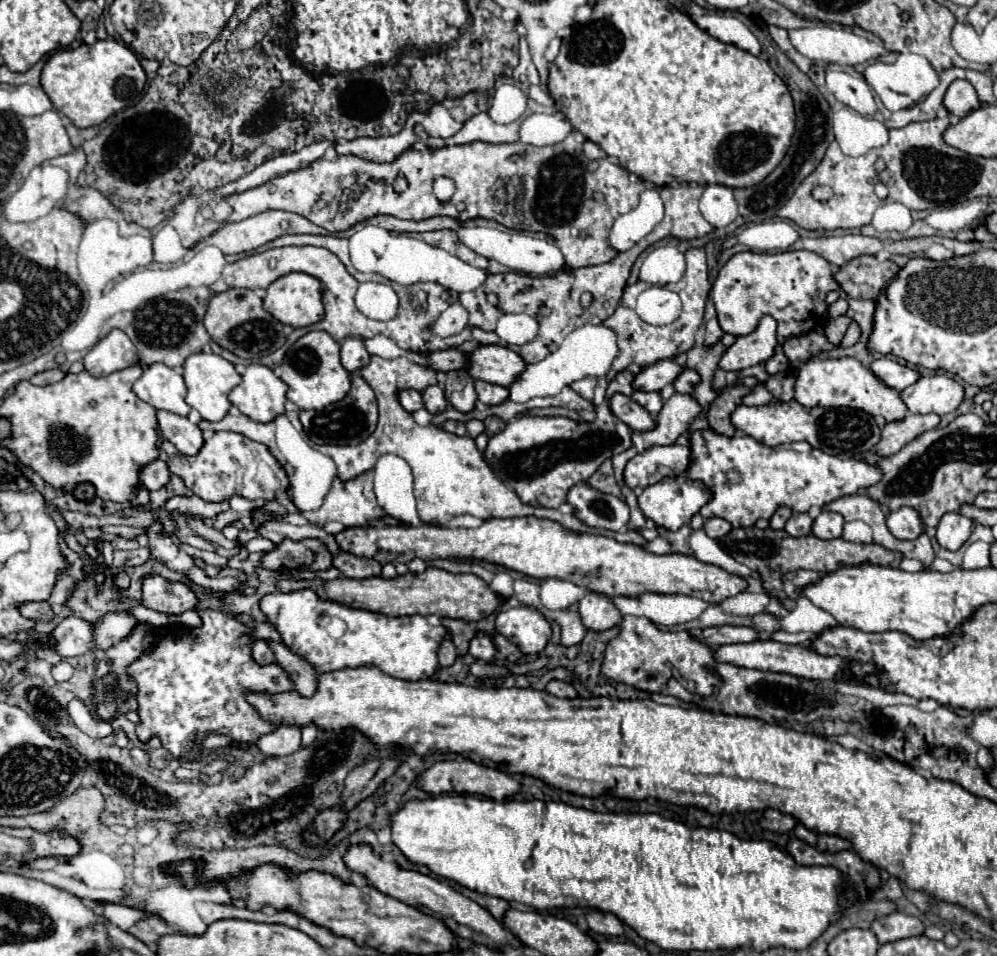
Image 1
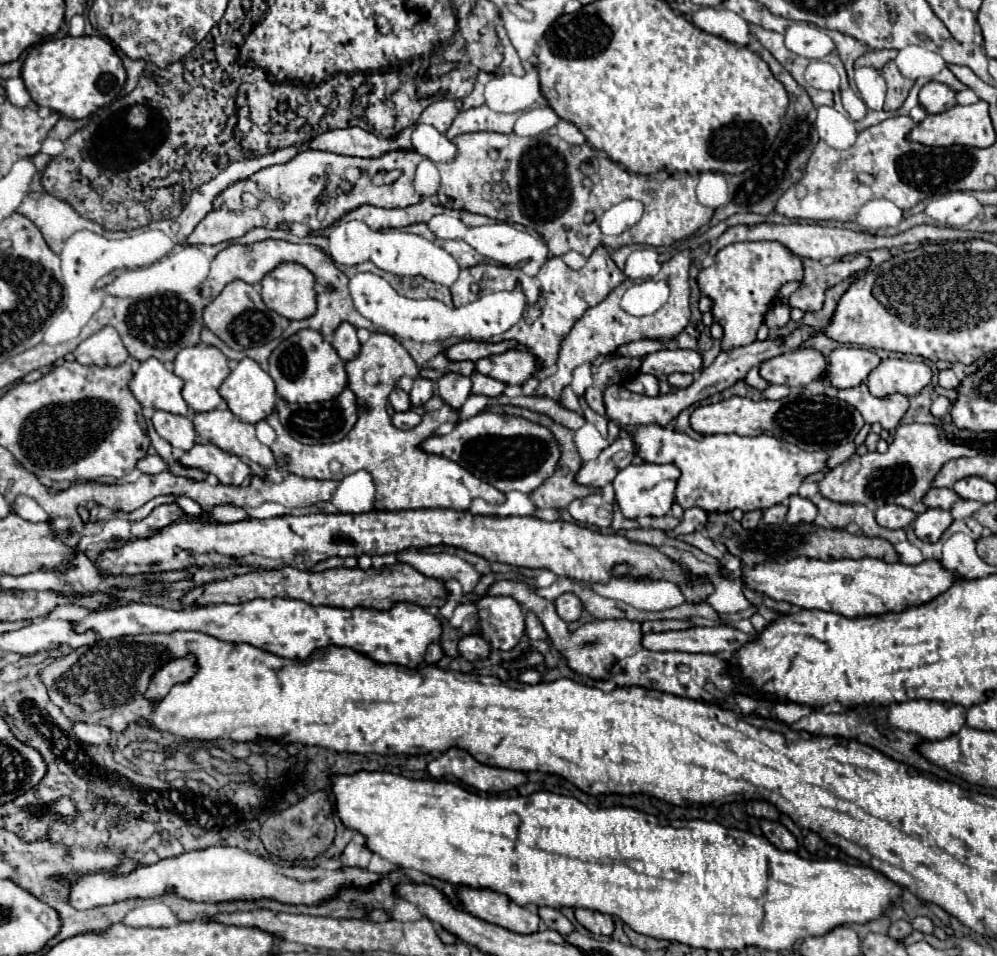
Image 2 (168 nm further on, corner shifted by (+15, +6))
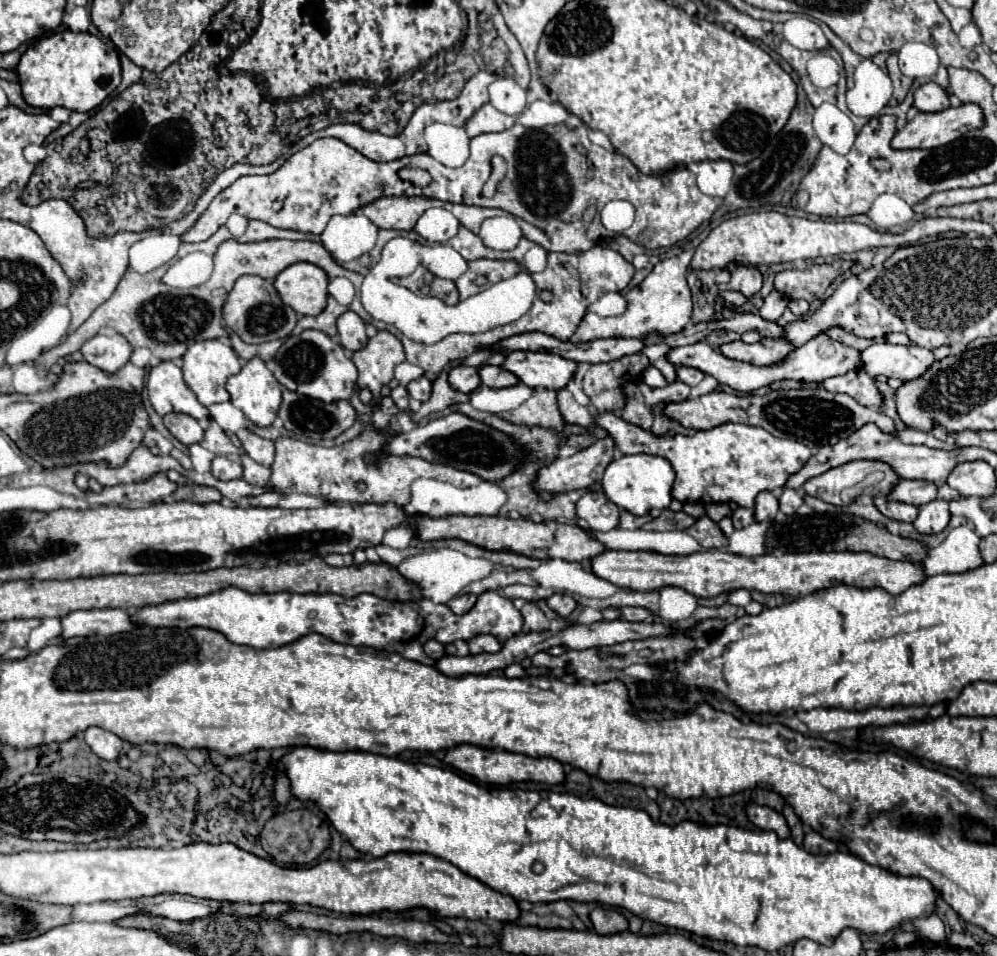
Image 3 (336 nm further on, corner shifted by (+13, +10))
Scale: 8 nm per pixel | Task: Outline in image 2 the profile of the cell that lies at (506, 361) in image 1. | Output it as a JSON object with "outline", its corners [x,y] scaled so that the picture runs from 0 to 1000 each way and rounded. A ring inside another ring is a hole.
{"outline":[[[504,368],[504,370],[493,370],[487,374],[481,374],[477,379],[477,389],[502,397],[506,402],[524,402],[530,397],[530,391],[538,387],[540,379],[534,374],[534,370],[526,368]]]}

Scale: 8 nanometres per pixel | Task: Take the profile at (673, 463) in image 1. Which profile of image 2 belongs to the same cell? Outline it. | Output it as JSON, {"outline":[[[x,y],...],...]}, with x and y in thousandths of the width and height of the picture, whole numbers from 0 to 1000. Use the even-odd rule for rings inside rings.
{"outline":[[[622,456],[598,481],[584,485],[582,494],[578,496],[578,504],[586,508],[604,510],[612,506],[624,490],[632,487],[638,481],[638,477],[640,477],[640,469],[636,460],[632,456],[626,456],[626,458]]]}

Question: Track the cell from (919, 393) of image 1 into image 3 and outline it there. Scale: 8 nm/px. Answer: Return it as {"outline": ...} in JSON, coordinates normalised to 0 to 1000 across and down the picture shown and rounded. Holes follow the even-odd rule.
{"outline":[[[877,358],[863,368],[863,379],[875,395],[887,391],[889,395],[913,397],[921,395],[921,391],[927,391],[937,379],[937,372],[933,366],[919,360],[901,362],[891,358]]]}

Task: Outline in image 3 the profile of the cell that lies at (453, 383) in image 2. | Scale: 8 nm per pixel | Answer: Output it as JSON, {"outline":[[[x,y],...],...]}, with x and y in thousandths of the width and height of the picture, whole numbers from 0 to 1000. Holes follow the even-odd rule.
{"outline":[[[461,381],[461,383],[453,385],[453,389],[451,389],[451,402],[457,408],[461,408],[461,410],[471,412],[471,410],[475,410],[481,404],[481,391],[479,391],[479,387]]]}

